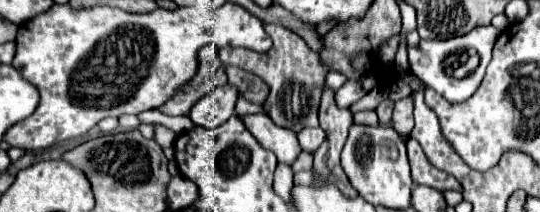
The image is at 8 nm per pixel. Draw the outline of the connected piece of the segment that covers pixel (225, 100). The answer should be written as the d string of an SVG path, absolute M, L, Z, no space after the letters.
M232 85L214 87L210 95L204 95L202 99L196 101L196 105L190 111L190 119L198 127L216 129L234 115L236 99L238 99L236 87Z

